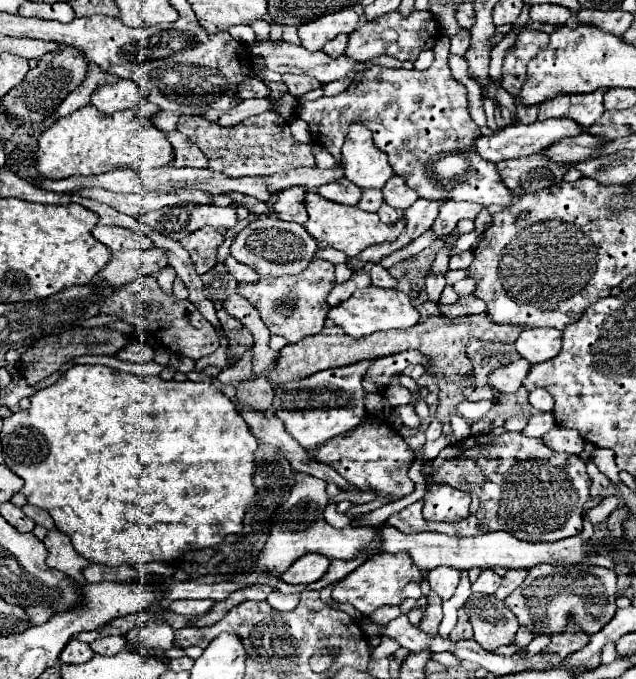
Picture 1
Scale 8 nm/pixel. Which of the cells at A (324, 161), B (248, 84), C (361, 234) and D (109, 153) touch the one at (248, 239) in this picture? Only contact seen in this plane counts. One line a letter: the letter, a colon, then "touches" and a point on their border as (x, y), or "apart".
A: apart
B: apart
C: touches (312, 236)
D: apart

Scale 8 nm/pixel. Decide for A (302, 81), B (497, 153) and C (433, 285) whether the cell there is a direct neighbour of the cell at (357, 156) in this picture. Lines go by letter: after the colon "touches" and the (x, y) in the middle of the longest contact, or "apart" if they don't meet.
A: apart
B: apart
C: apart

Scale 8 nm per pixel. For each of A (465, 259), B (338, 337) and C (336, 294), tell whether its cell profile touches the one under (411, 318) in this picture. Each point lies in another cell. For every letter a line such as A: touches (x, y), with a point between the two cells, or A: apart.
A: apart
B: touches (374, 332)
C: touches (351, 294)

